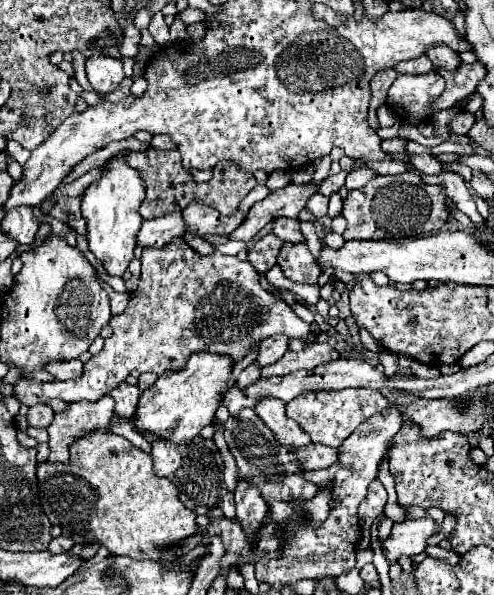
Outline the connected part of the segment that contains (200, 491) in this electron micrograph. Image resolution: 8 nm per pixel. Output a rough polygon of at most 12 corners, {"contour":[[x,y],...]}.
{"contour":[[156,440],[156,476],[196,514],[228,492],[214,440]]}

